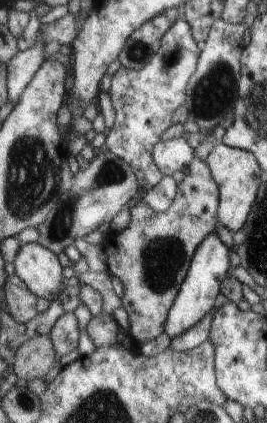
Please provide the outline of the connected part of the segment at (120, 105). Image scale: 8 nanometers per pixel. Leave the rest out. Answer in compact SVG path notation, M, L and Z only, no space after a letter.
M182 19L165 37L163 47L155 51L153 62L148 67L137 70L123 65L114 75L115 82L110 93L118 112L118 119L115 128L107 133L107 148L135 167L147 190L157 188L157 185L165 180L166 174L156 163L155 151L157 145L164 141L165 133L175 126L177 111L188 103L190 84L198 71L203 53L204 50L197 43L193 25L188 20Z

